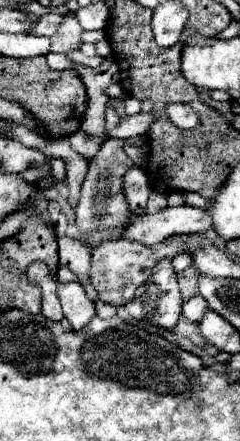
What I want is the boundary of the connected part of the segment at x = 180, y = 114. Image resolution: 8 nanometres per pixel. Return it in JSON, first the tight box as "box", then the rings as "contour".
{"box":[165,102,199,130],"contour":[[[177,102],[177,104],[167,104],[165,106],[165,114],[167,118],[181,130],[193,130],[199,122],[197,114],[191,110],[189,104],[183,104],[183,102]]]}

